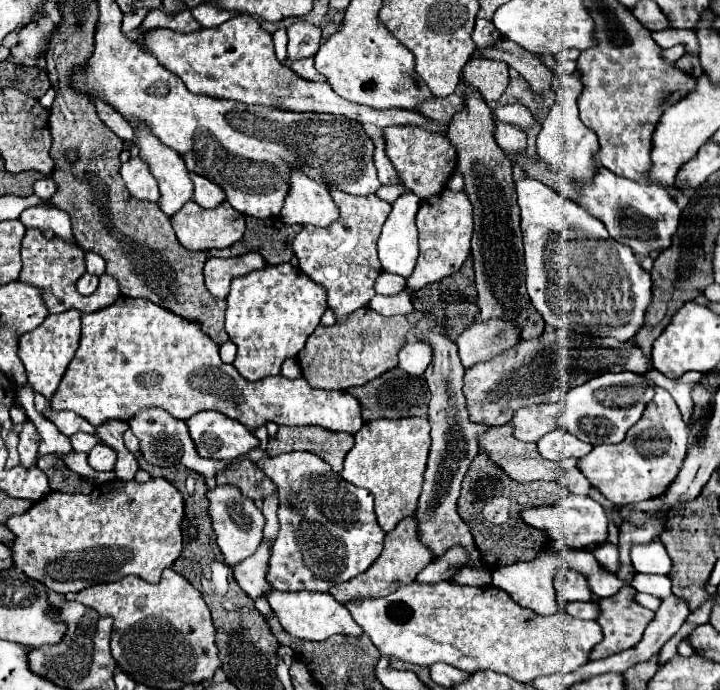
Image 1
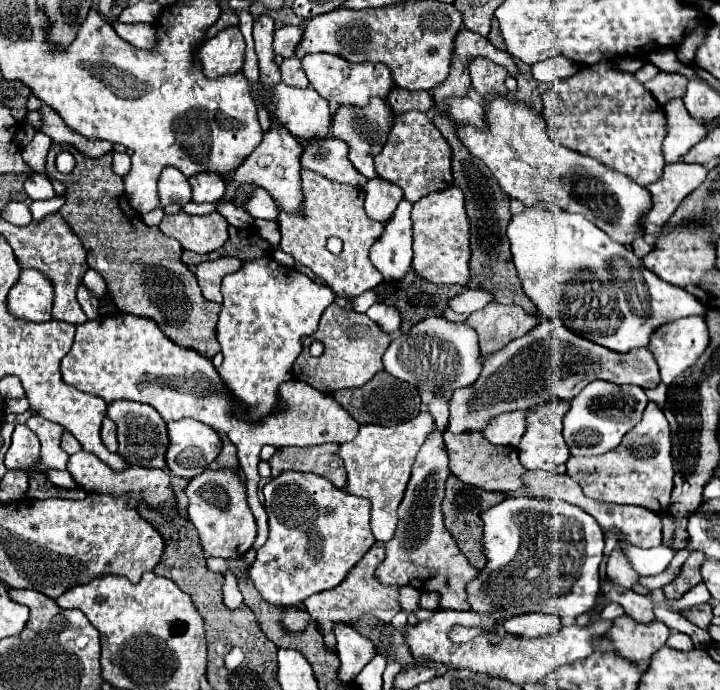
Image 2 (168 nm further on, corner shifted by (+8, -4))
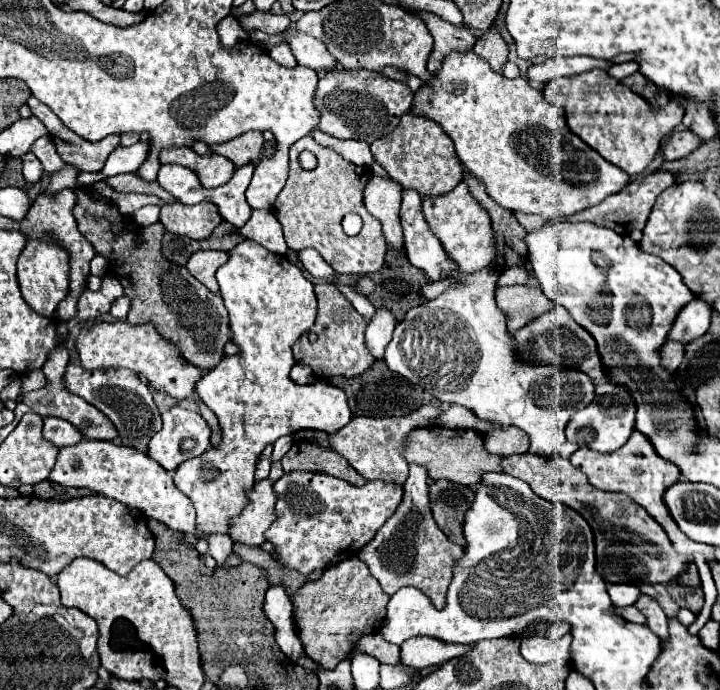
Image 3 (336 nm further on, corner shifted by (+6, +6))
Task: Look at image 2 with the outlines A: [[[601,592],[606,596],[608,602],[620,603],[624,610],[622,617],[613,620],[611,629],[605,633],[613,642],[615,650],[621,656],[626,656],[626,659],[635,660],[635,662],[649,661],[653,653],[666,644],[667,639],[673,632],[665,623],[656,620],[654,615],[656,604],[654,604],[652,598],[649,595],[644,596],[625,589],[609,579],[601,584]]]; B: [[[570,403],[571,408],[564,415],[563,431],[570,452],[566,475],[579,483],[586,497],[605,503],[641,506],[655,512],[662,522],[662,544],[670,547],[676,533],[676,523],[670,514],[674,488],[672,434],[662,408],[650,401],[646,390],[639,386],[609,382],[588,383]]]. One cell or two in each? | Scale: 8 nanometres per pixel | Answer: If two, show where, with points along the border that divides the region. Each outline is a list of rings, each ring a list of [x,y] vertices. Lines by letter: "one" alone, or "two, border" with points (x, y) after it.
A: two, border (623, 614), (643, 624), (656, 620)
B: two, border (650, 401), (638, 423), (613, 449), (598, 455), (570, 456)

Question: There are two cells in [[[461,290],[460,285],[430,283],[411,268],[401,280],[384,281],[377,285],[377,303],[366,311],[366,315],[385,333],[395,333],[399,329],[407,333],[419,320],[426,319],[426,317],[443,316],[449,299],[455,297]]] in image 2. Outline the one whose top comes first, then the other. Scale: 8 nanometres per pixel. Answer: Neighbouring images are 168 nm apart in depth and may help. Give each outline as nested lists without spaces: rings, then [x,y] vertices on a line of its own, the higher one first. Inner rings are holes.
[[[411,268],[401,280],[384,281],[377,285],[376,302],[396,309],[401,318],[400,330],[407,333],[419,320],[426,319],[426,317],[443,316],[449,299],[455,297],[461,290],[460,285],[430,283],[427,279],[417,275],[417,272]]]
[[[376,303],[366,311],[366,315],[368,315],[374,323],[377,323],[379,328],[382,328],[382,331],[385,333],[395,333],[395,331],[400,329],[400,313],[394,308],[390,308],[390,306]]]

